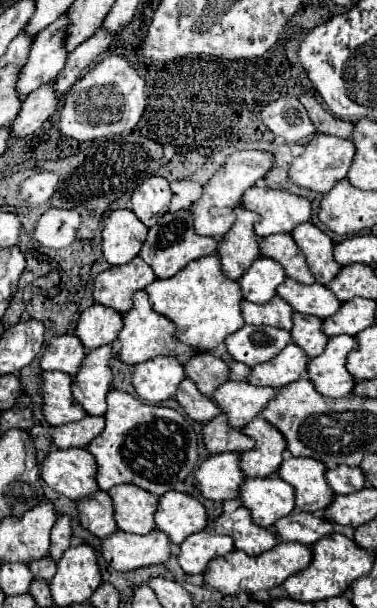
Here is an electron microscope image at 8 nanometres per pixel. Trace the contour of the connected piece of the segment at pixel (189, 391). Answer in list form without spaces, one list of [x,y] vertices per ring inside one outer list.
[[[184,379],[178,385],[178,391],[176,391],[174,399],[180,403],[180,407],[186,411],[186,415],[190,419],[198,421],[198,423],[208,423],[218,413],[222,413],[218,409],[218,405],[214,405],[208,397],[204,397],[202,393],[198,393],[196,385],[190,379]]]

